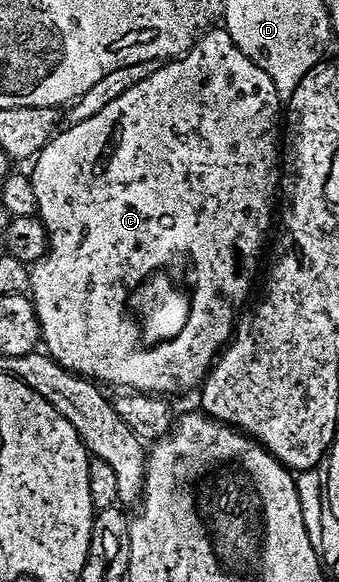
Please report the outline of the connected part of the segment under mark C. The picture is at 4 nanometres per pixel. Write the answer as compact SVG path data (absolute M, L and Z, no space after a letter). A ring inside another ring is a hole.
M209 28L197 38L187 54L157 65L146 80L122 92L118 100L110 100L102 112L94 112L94 116L67 128L69 130L56 132L41 148L30 171L36 214L48 234L48 249L42 258L31 263L28 271L27 291L38 316L43 349L62 364L62 368L100 384L109 382L112 386L124 386L120 388L128 392L173 396L179 390L199 387L237 329L236 313L243 308L252 290L260 249L268 234L272 197L276 190L278 194L278 183L282 178L282 100L274 88L274 80L270 80L270 76L234 44L227 30Z

